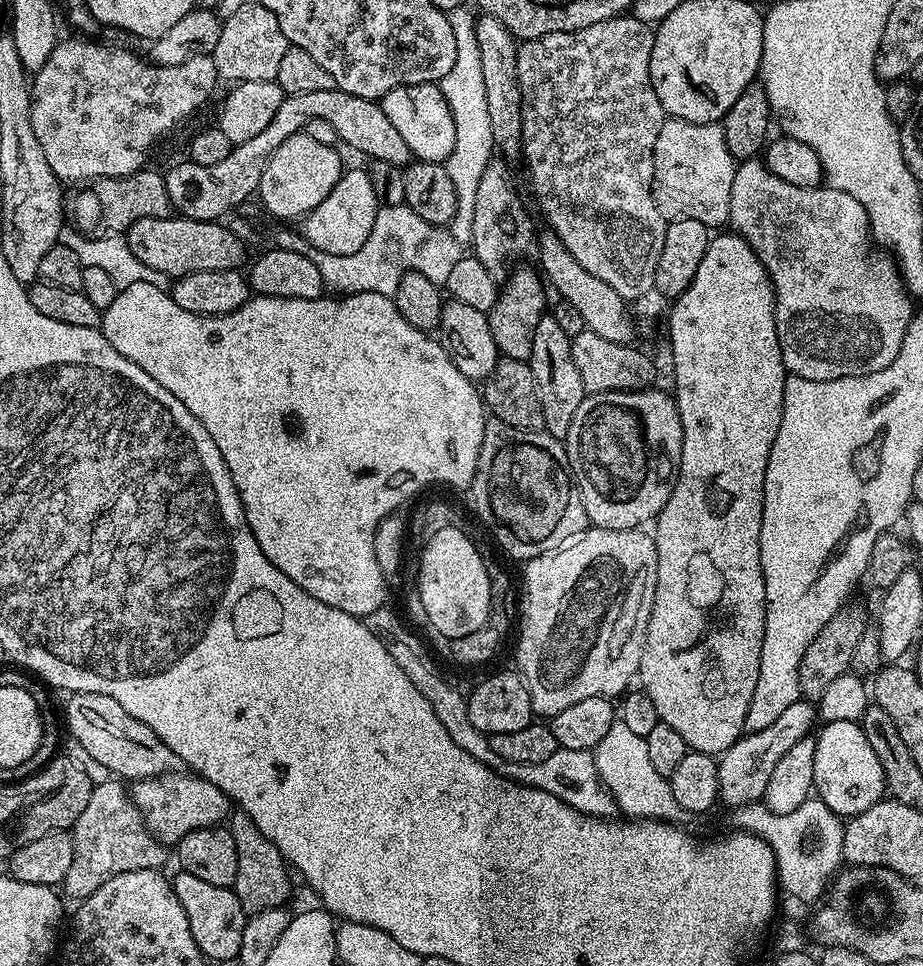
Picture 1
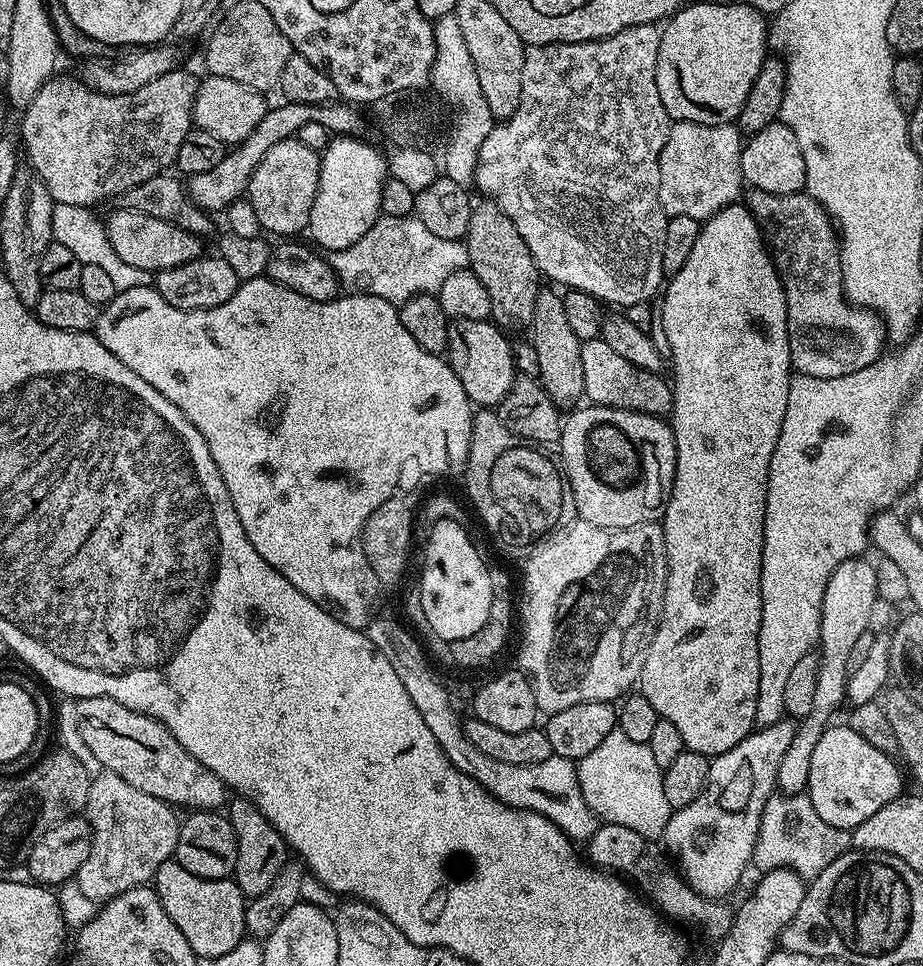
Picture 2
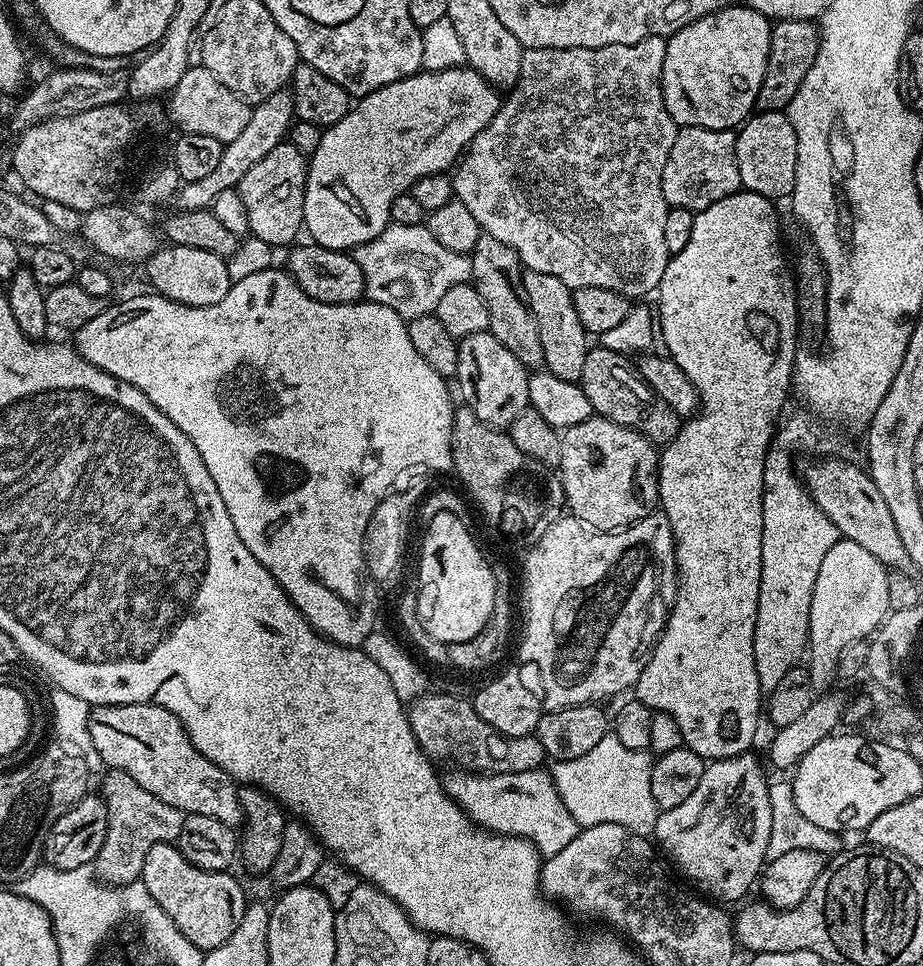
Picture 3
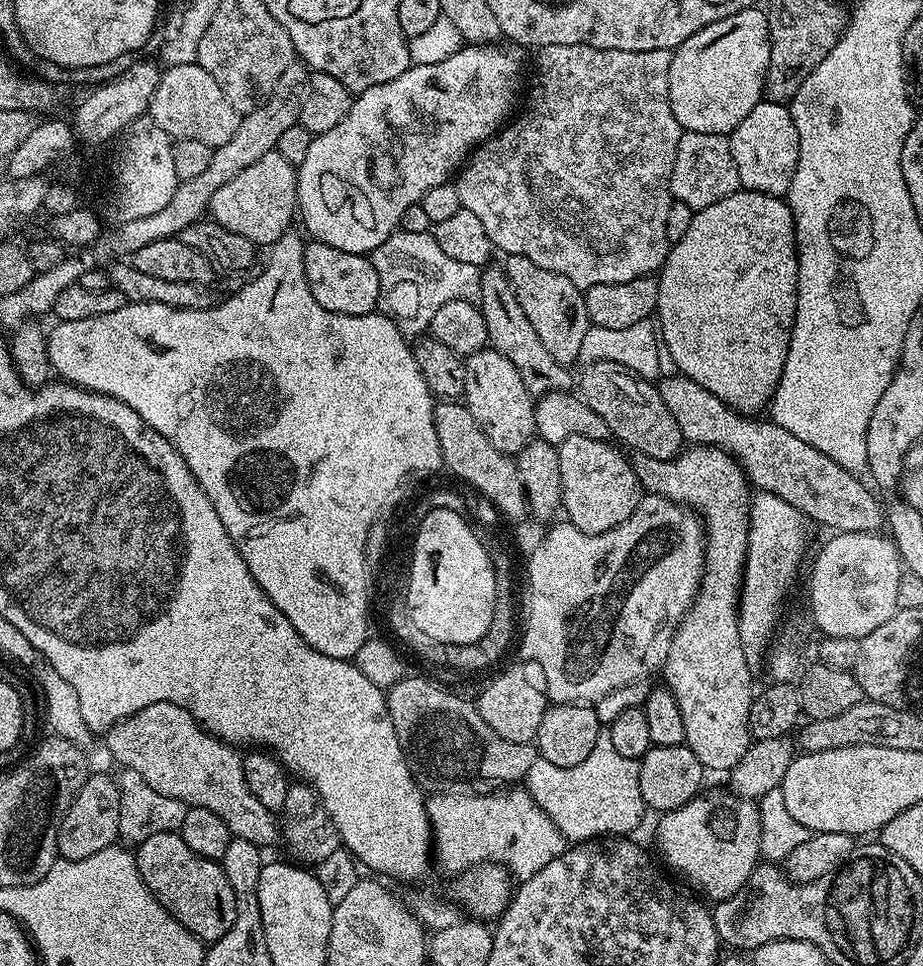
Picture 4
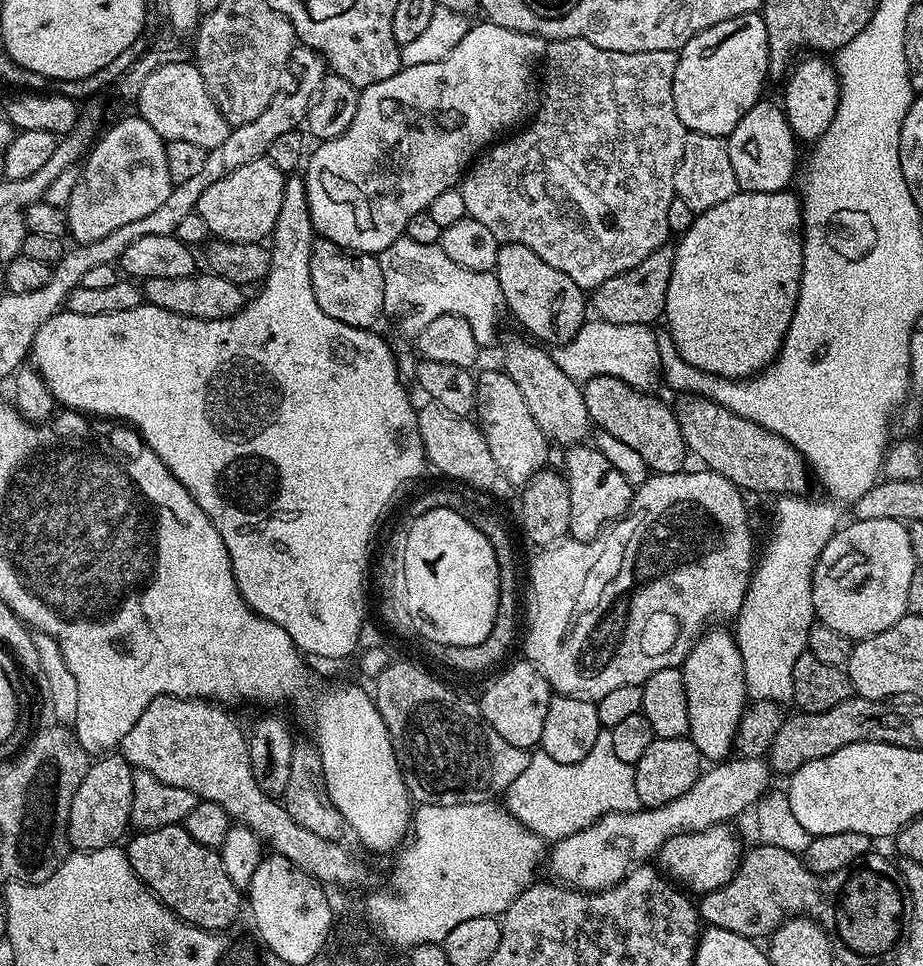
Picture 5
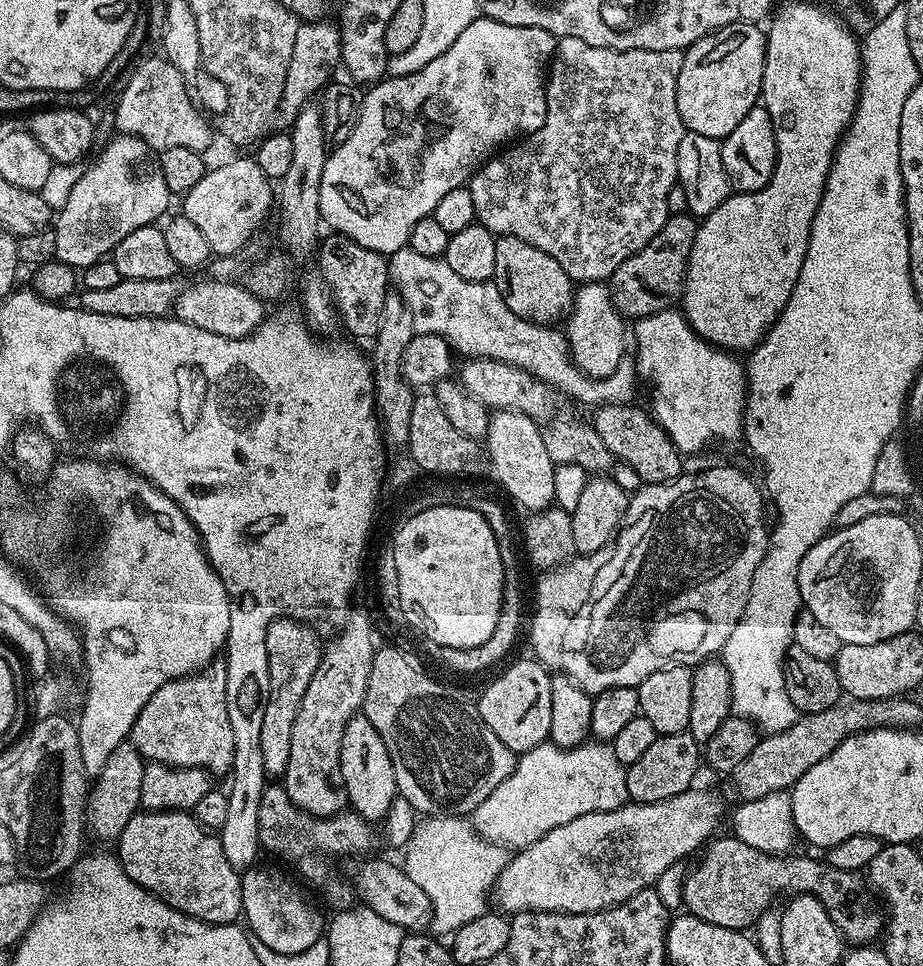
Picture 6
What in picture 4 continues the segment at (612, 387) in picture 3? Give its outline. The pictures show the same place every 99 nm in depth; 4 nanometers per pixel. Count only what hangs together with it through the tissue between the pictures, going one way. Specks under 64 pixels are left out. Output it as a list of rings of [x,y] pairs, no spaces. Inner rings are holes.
[[[594,362],[583,365],[579,370],[580,399],[594,410],[594,414],[598,414],[598,418],[602,418],[602,422],[606,422],[609,433],[617,436],[615,439],[625,449],[633,448],[633,453],[655,460],[673,461],[680,455],[686,444],[684,435],[682,430],[678,430],[678,422],[674,422],[670,410],[666,410],[666,402],[662,402],[655,383],[641,380],[628,368],[618,366],[618,362]]]

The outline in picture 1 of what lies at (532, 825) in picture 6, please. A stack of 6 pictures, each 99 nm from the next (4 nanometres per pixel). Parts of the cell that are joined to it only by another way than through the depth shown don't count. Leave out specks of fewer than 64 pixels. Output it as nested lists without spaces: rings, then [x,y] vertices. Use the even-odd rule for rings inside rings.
[[[616,719],[610,726],[606,738],[598,742],[594,749],[600,781],[608,787],[608,793],[614,798],[617,809],[625,817],[633,820],[662,820],[676,822],[682,813],[678,802],[674,802],[674,790],[670,790],[668,777],[658,774],[649,757],[646,738],[634,734],[626,722]]]

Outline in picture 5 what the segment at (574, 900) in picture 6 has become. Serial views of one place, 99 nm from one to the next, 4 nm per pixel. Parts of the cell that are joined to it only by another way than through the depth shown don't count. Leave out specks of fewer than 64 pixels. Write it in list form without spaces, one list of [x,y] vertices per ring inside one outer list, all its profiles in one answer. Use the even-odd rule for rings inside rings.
[[[755,756],[754,758],[729,758],[723,762],[716,762],[709,770],[701,771],[699,778],[690,786],[682,798],[674,798],[674,802],[666,802],[666,806],[657,808],[644,808],[634,812],[607,812],[601,820],[596,820],[590,826],[570,834],[564,840],[557,840],[551,845],[546,856],[546,865],[553,872],[555,879],[565,886],[578,888],[582,892],[601,892],[611,884],[616,884],[624,877],[626,866],[636,866],[641,862],[657,855],[664,847],[666,841],[678,832],[701,832],[715,824],[735,821],[735,816],[740,816],[748,807],[756,806],[765,793],[769,791],[768,776],[770,765],[767,759]]]

